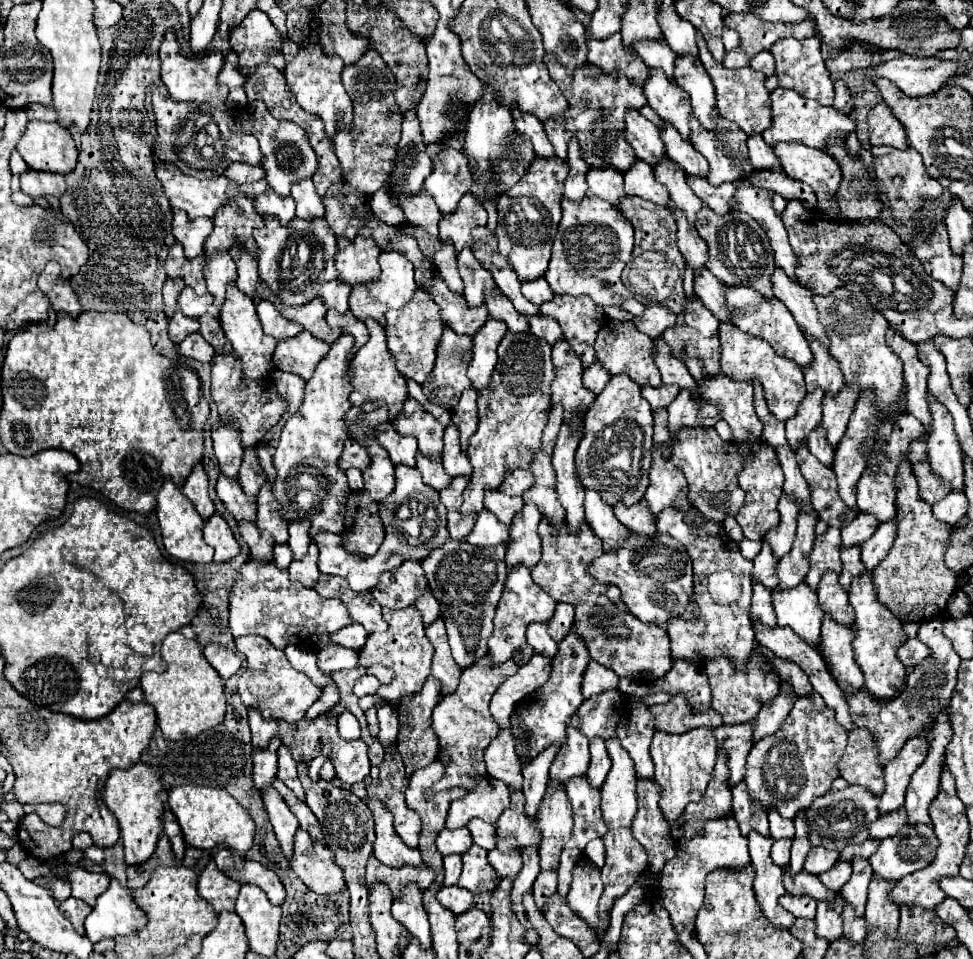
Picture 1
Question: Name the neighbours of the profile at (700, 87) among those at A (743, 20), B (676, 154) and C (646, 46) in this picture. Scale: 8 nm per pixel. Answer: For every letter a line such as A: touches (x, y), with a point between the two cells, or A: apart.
A: apart
B: apart
C: touches (675, 69)

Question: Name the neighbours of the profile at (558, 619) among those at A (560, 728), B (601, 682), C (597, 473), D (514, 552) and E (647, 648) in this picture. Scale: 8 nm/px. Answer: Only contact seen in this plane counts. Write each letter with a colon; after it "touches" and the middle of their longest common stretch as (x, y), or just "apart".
A: touches (564, 636)
B: apart
C: apart
D: apart
E: touches (573, 611)

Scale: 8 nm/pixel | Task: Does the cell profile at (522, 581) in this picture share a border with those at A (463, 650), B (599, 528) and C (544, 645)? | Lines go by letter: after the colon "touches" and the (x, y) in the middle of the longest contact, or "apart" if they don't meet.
A: touches (495, 613)
B: apart
C: touches (528, 626)

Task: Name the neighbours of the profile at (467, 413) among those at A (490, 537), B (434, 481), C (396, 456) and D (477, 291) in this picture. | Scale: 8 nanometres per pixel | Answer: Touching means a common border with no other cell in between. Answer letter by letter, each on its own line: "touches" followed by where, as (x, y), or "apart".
A: apart
B: apart
C: apart
D: apart

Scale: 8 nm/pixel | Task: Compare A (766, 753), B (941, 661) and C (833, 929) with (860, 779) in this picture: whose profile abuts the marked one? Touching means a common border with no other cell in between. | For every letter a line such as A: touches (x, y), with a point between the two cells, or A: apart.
A: touches (842, 754)
B: touches (874, 744)
C: apart

